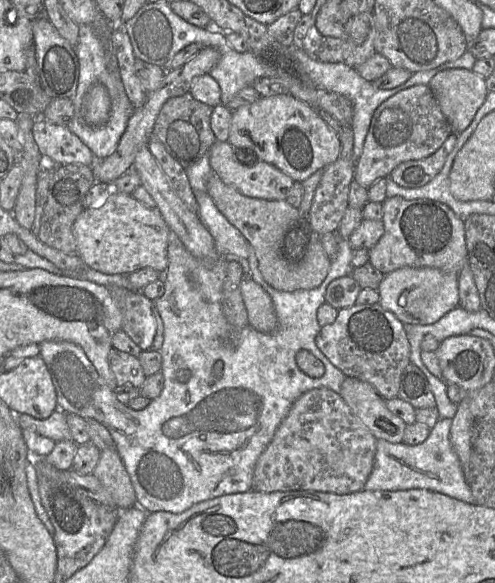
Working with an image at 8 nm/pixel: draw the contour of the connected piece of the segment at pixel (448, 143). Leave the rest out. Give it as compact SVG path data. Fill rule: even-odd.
M451 134L438 150L426 158L408 160L397 165L390 178L403 188L419 188L430 182L442 169L448 154L456 143L456 134Z

